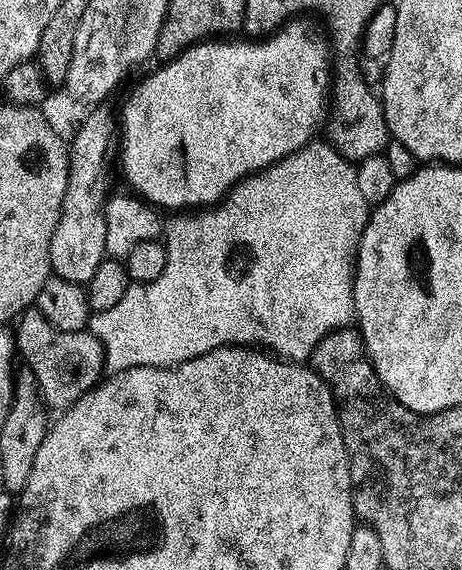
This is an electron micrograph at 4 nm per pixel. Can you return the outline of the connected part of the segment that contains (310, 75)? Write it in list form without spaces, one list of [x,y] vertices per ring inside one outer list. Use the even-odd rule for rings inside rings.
[[[292,19],[283,27],[277,28],[271,35],[263,39],[205,39],[197,44],[189,45],[183,53],[165,60],[161,69],[156,69],[132,94],[124,105],[124,173],[133,185],[135,192],[143,200],[153,206],[160,205],[200,205],[196,207],[212,207],[231,190],[232,186],[245,177],[275,165],[282,158],[295,153],[303,145],[309,144],[317,136],[316,128],[320,120],[326,117],[326,97],[324,88],[330,85],[330,69],[320,61],[308,61],[308,29],[303,20]]]

